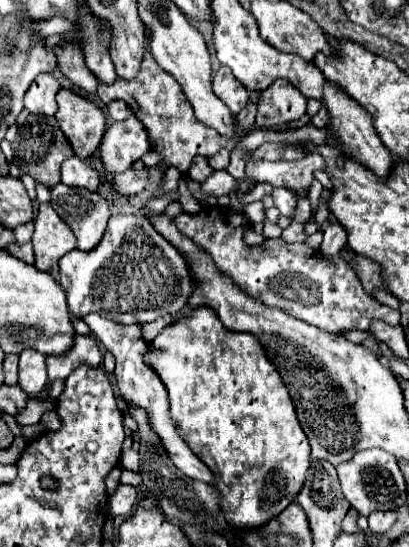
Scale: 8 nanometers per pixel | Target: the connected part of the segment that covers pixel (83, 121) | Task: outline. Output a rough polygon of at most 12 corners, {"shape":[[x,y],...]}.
{"shape":[[71,89],[57,93],[57,121],[89,159],[107,129],[101,107]]}

